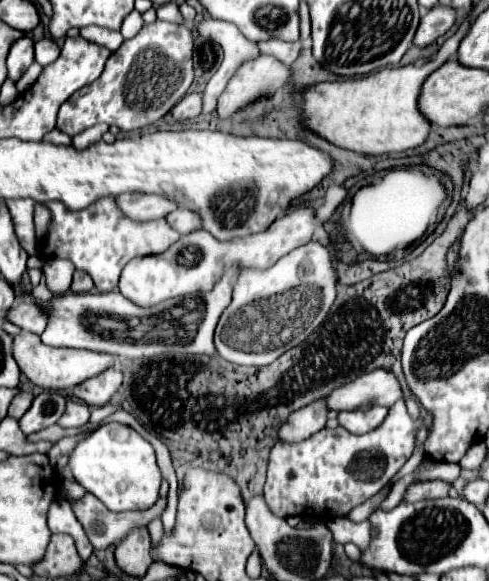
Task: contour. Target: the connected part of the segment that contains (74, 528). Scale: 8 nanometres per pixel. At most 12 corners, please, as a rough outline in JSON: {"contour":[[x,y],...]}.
{"contour":[[66,499],[52,501],[48,527],[76,541],[82,561],[92,555],[82,525]]}

